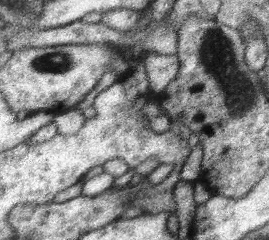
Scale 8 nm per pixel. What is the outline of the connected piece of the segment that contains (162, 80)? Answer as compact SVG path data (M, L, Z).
M147 55L147 69L149 81L153 85L153 95L167 91L167 87L179 77L181 65L183 63L179 55Z

